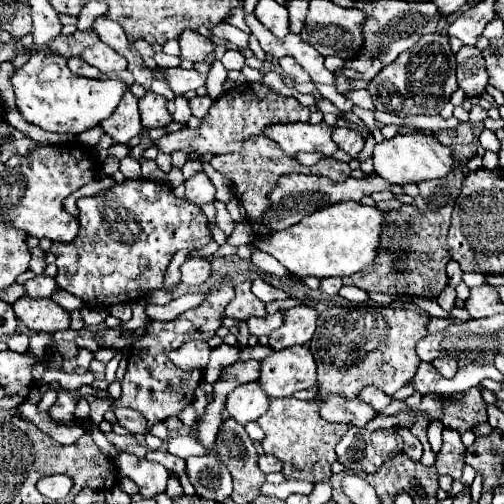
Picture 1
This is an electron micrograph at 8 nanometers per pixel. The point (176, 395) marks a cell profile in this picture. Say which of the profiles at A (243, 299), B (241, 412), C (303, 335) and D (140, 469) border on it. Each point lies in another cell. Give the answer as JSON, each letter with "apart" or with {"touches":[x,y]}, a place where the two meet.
{"A":{"touches":[229,301]},"B":"apart","C":"apart","D":"apart"}

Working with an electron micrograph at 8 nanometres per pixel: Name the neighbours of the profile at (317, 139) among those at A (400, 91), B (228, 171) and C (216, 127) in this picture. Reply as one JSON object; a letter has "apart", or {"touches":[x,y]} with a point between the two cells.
{"A":"apart","B":{"touches":[278,145]},"C":{"touches":[284,123]}}

